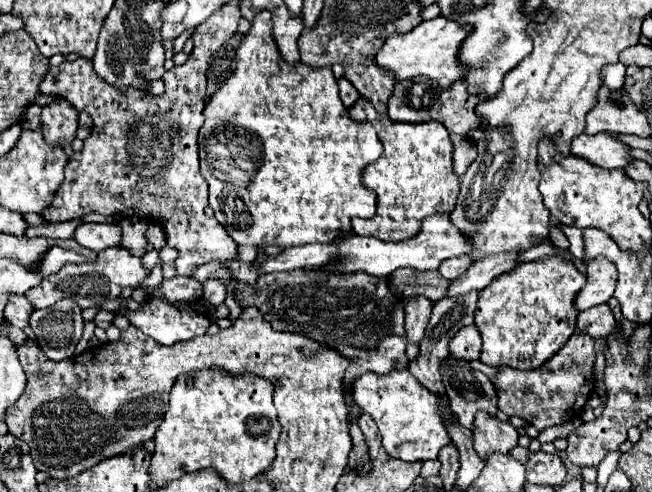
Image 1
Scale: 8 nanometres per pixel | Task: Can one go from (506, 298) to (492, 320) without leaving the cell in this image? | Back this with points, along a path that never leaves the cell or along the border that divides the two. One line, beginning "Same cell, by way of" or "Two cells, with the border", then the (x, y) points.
Same cell, by way of (490, 306)

